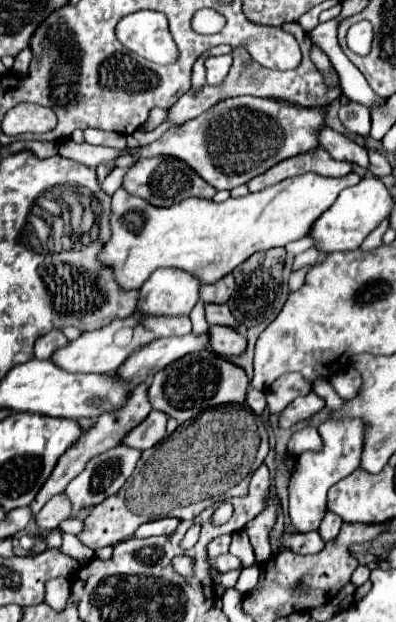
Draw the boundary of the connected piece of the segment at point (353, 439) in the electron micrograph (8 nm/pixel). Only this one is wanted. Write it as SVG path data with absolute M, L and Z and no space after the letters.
M327 420L321 424L321 440L323 450L319 452L305 452L301 458L295 458L295 474L289 482L289 516L297 532L311 532L319 528L321 518L327 512L327 492L329 488L349 476L353 470L357 470L361 462L361 450L363 450L363 436L365 426L361 420L339 420L331 422Z

